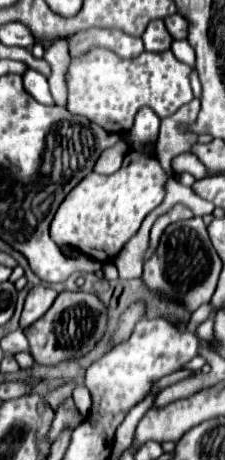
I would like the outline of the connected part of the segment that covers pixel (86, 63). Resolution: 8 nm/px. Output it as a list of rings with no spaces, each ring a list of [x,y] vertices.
[[[94,48],[84,56],[70,62],[66,72],[68,84],[68,110],[72,114],[84,116],[106,130],[128,132],[134,124],[134,116],[142,106],[150,106],[160,118],[174,114],[180,106],[188,104],[192,96],[190,88],[190,66],[176,60],[176,56],[166,52],[142,52],[138,58],[120,60],[114,52],[104,48]]]

